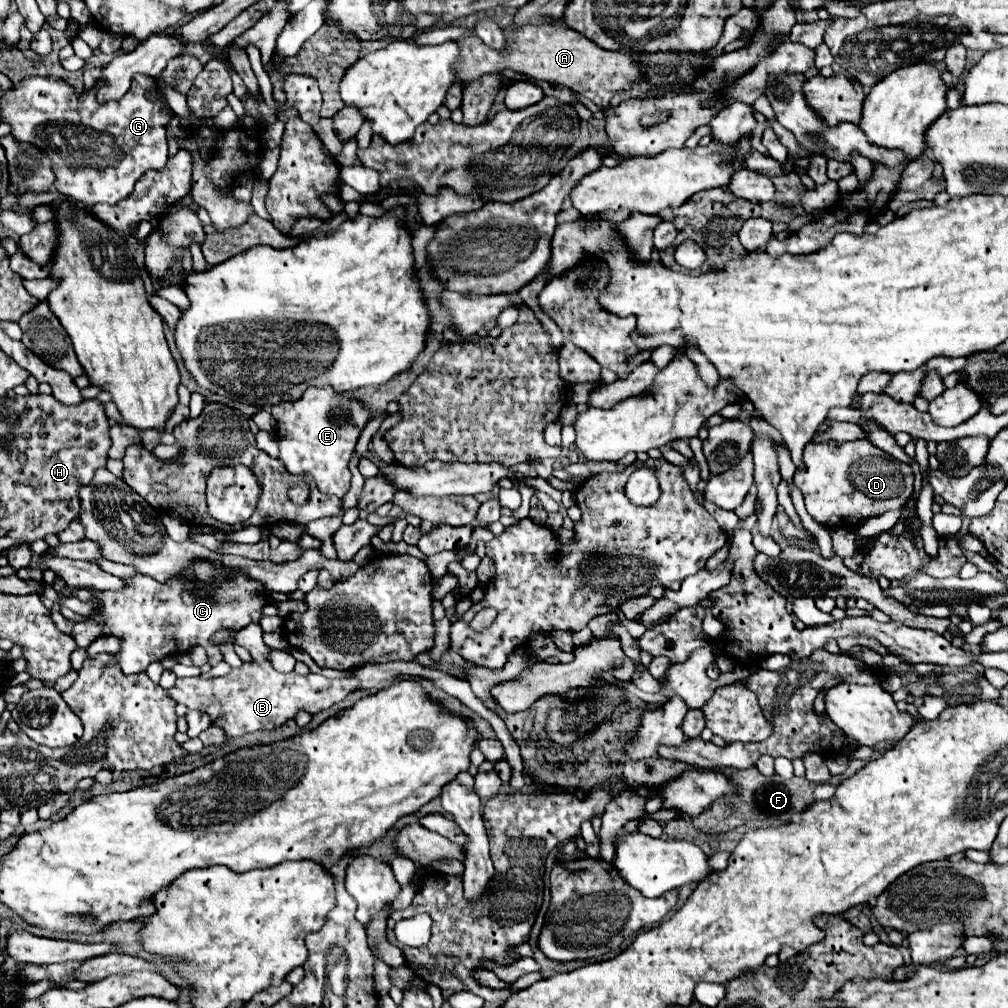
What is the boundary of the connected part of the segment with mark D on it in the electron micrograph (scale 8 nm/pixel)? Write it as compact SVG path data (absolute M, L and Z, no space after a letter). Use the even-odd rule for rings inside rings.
M868 440L808 442L802 456L804 468L794 474L794 486L802 492L808 514L826 528L854 528L864 518L902 508L914 492L912 468L890 456L876 458L883 455L884 452Z

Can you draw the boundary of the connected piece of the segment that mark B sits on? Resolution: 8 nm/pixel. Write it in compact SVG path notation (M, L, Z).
M258 622L248 624L240 632L240 644L252 654L252 662L244 662L240 668L232 670L228 676L220 678L220 686L212 686L212 678L178 678L176 684L168 690L168 694L188 708L198 708L208 712L212 724L220 726L226 736L242 736L246 732L256 730L274 730L282 726L288 718L294 718L298 710L320 712L330 708L334 700L344 700L350 690L354 690L354 682L350 680L328 680L320 674L298 676L296 672L282 674L274 670L268 660L270 648L262 640L262 628Z

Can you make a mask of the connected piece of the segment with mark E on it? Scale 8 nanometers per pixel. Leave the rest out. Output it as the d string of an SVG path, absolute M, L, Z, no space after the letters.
M308 388L300 400L280 402L272 406L276 418L276 436L280 442L280 460L294 476L312 476L322 494L342 498L350 488L350 460L362 428L370 420L370 408L332 388Z

